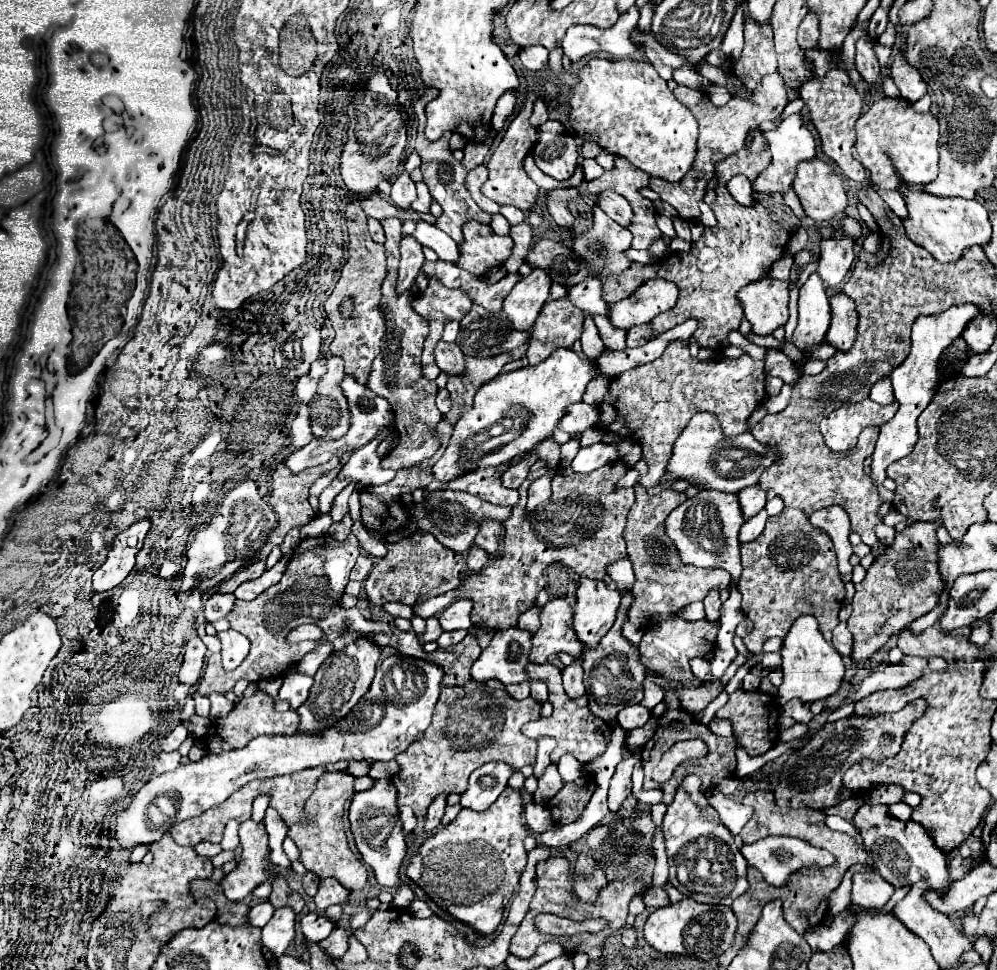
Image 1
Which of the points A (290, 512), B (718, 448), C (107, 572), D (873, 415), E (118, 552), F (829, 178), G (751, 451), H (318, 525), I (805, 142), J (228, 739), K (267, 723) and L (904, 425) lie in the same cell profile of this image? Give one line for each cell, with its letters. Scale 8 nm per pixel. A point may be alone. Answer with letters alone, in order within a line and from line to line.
A
B G
C E
D
F
H
I
J K
L

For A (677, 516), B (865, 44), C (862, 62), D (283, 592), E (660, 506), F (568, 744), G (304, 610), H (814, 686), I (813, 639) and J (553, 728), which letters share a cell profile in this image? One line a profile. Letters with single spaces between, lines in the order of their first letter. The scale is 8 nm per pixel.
A
B C
D G
E
F J
H I

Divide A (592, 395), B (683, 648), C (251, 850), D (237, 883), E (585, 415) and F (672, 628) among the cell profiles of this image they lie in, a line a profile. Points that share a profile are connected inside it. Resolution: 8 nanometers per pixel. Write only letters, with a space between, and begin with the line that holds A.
A
B F
C D
E

